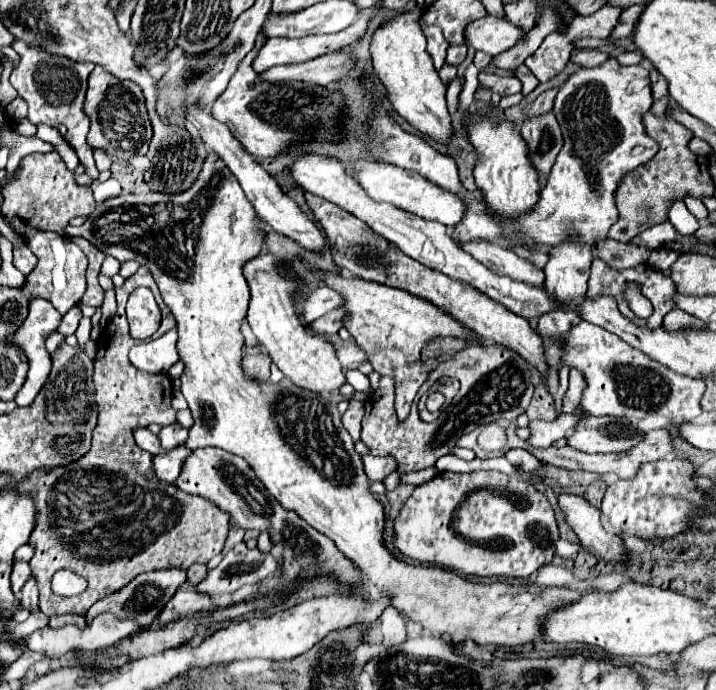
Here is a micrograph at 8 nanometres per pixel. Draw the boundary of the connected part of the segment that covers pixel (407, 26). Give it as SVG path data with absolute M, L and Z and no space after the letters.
M412 8L380 24L372 34L370 54L374 72L386 88L392 108L422 134L432 136L438 142L448 142L452 136L452 118L446 108L446 86L426 52L426 36L420 28L420 14L420 8Z

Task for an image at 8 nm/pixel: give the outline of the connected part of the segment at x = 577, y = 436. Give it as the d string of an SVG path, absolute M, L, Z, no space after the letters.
M590 416L582 418L574 428L574 434L568 438L568 444L582 452L628 452L636 444L640 444L644 432L630 424L628 418L616 416Z

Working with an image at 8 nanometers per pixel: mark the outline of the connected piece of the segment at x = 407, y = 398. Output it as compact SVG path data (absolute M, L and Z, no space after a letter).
M314 268L312 274L324 286L330 286L332 290L336 290L342 296L342 300L344 300L342 310L346 312L346 316L342 318L342 324L354 336L358 346L368 354L368 360L374 366L374 370L378 374L394 378L394 382L396 382L394 408L396 408L398 420L408 418L410 406L412 406L412 400L414 400L418 388L426 380L428 372L434 368L434 366L428 366L428 368L414 370L414 362L418 362L418 356L420 356L420 350L424 348L424 344L430 342L434 336L464 336L464 338L470 336L470 338L474 338L474 334L468 334L466 330L462 330L462 326L452 316L444 314L438 306L432 306L430 302L426 302L418 296L412 296L410 292L382 286L376 282L366 282L366 280L354 278L354 276L344 276L340 270L332 272L332 270Z

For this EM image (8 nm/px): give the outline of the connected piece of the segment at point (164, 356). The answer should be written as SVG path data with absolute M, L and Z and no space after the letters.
M170 330L156 340L140 342L130 350L130 362L138 370L144 370L150 374L168 372L168 368L178 360L176 340L178 340L176 330Z

